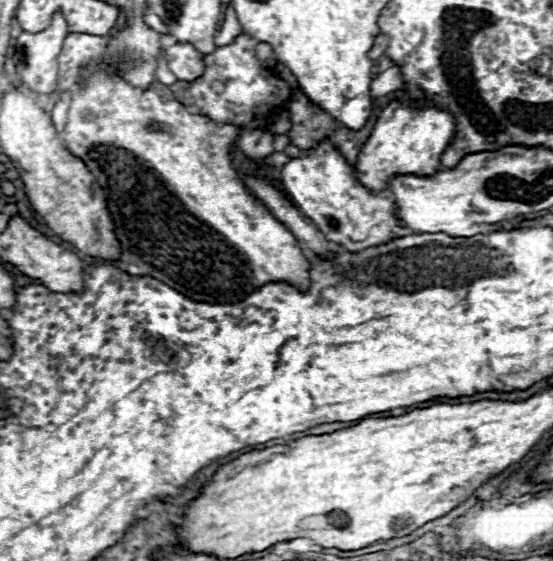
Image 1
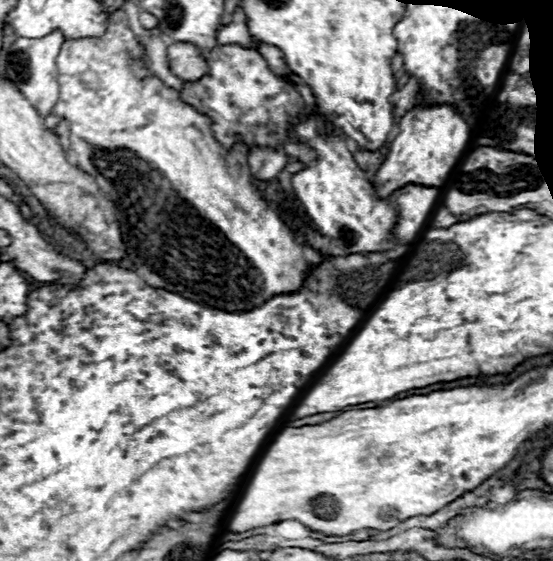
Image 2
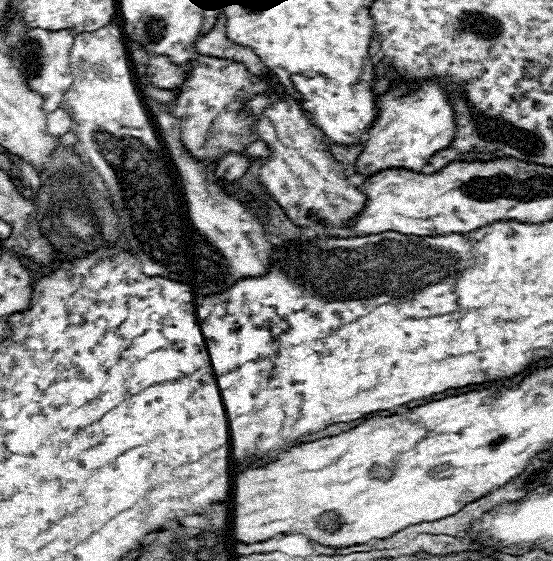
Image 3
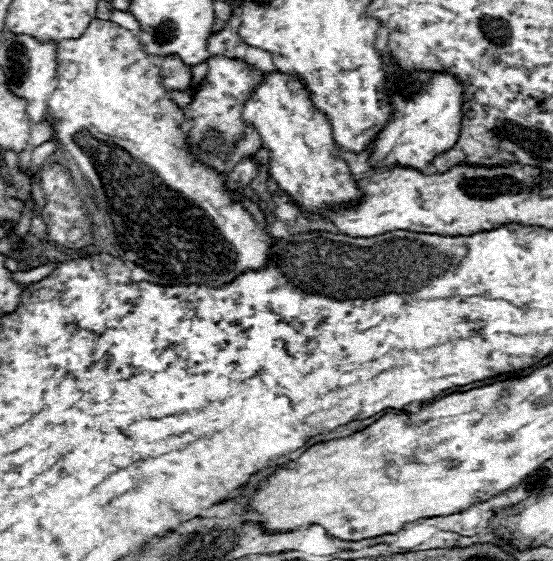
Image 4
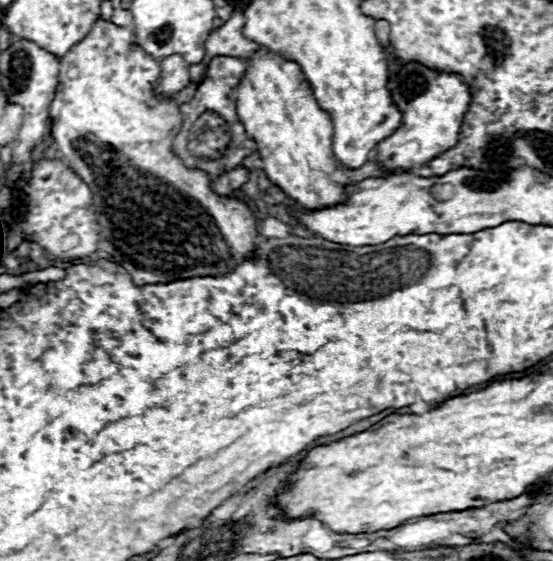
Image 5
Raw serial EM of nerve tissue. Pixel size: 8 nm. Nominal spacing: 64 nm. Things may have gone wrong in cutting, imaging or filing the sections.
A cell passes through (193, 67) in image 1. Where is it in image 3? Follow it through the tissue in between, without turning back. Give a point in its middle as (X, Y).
(164, 74)

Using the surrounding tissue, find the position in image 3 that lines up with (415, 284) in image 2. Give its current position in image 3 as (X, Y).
(428, 291)

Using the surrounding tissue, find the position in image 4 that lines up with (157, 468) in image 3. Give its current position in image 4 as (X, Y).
(143, 471)

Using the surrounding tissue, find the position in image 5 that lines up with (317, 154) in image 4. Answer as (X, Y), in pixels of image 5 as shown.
(314, 159)

